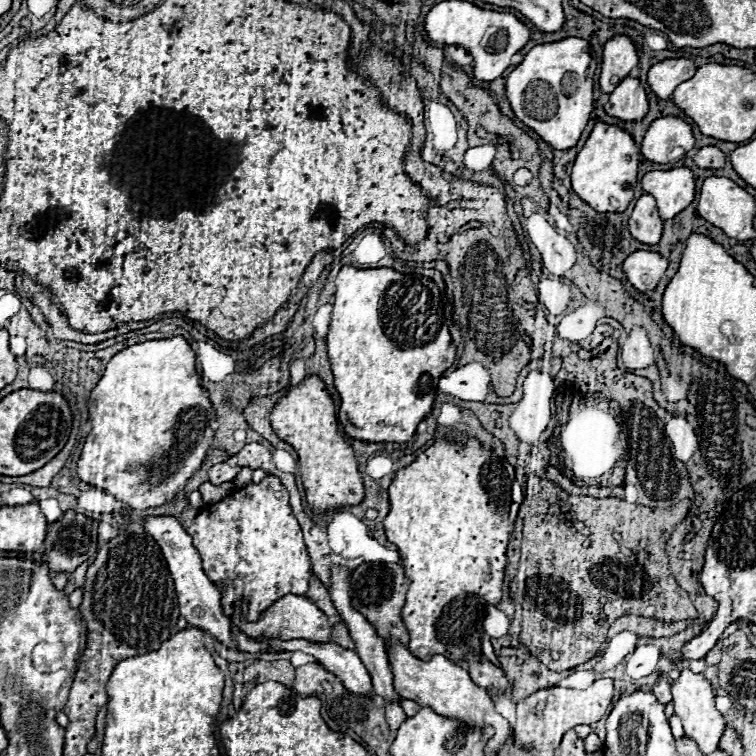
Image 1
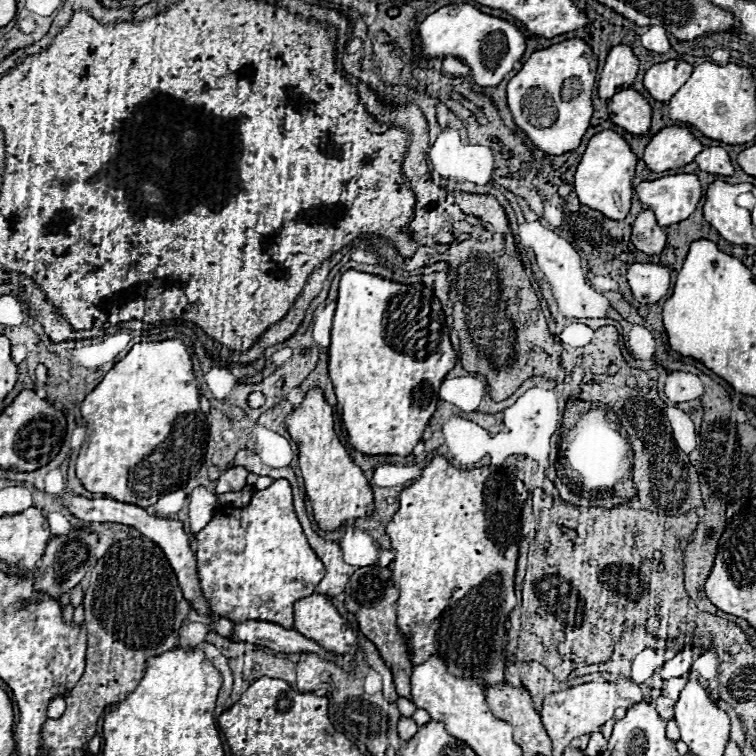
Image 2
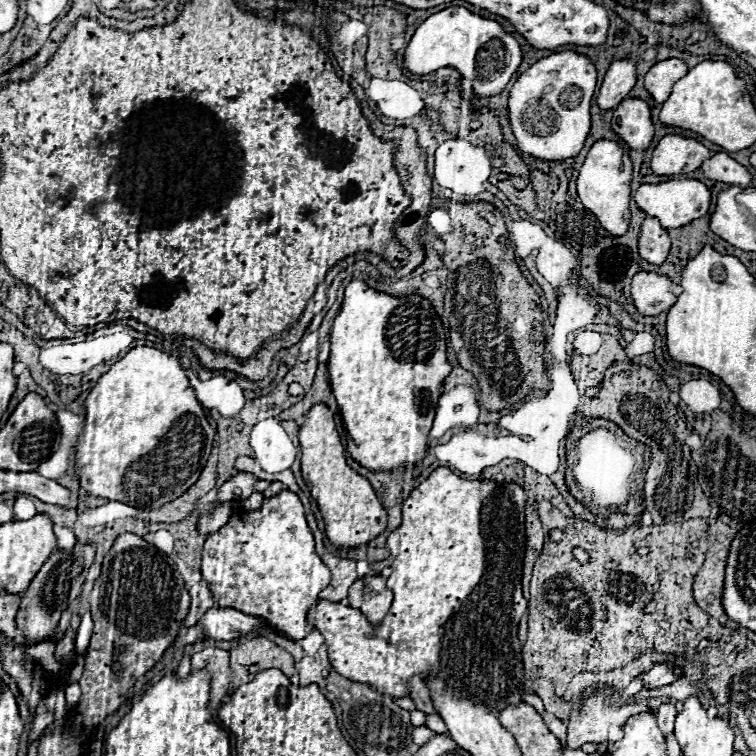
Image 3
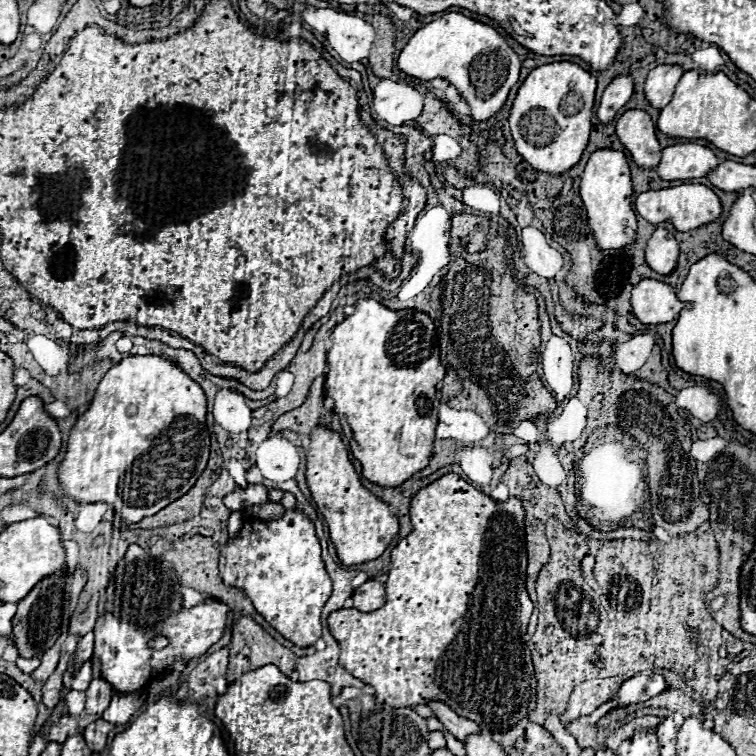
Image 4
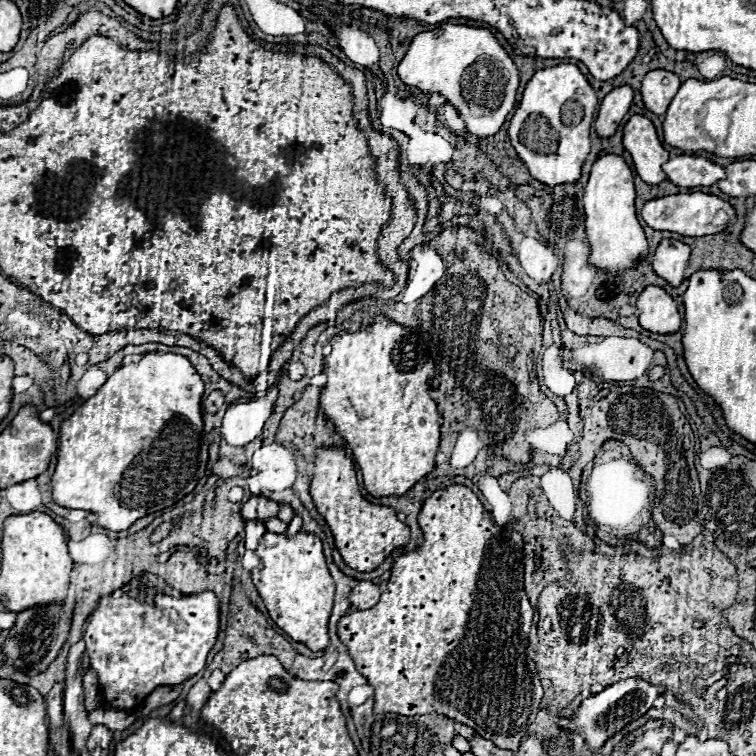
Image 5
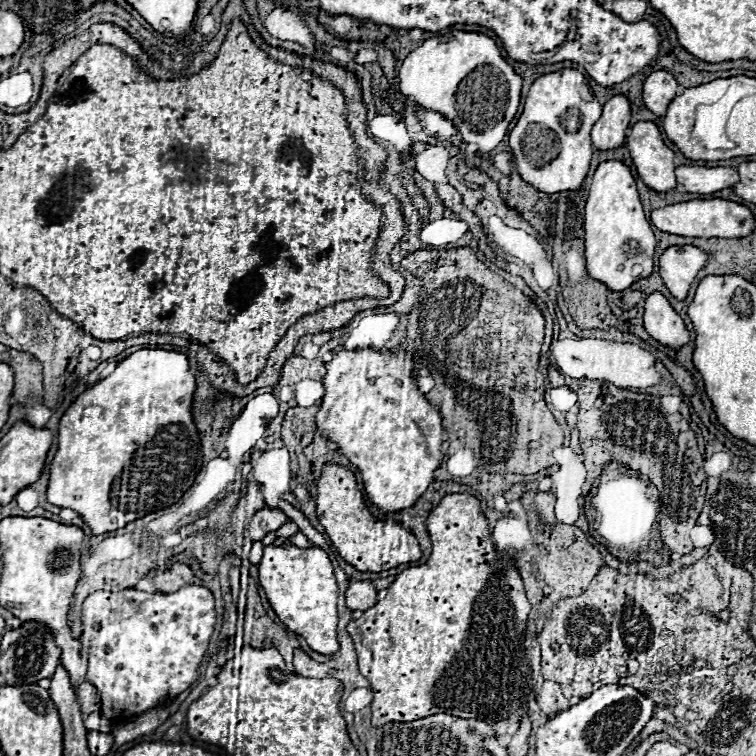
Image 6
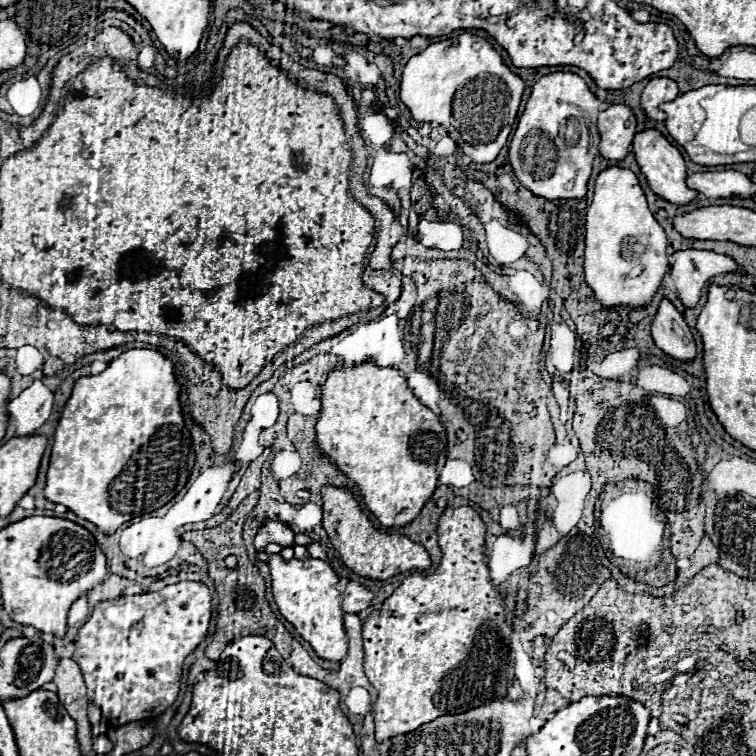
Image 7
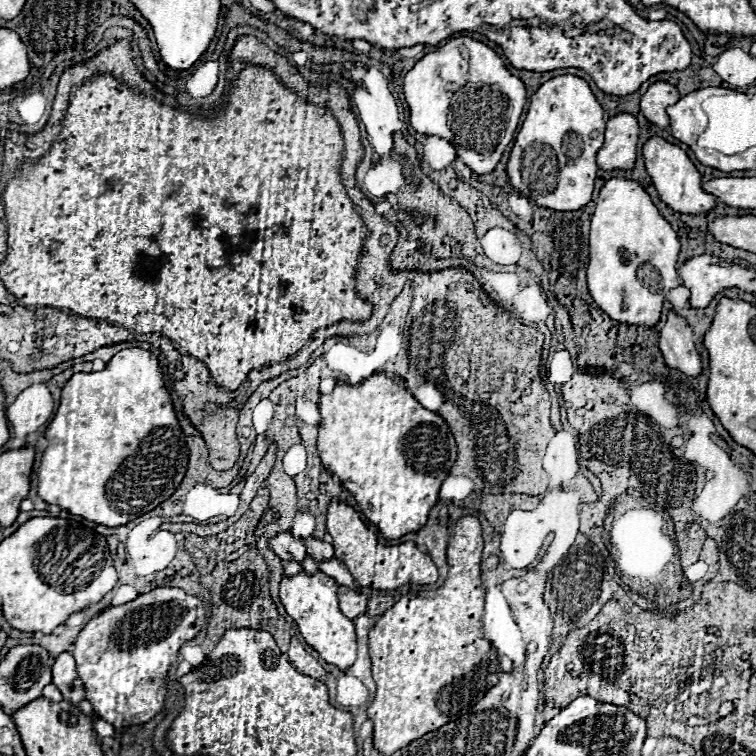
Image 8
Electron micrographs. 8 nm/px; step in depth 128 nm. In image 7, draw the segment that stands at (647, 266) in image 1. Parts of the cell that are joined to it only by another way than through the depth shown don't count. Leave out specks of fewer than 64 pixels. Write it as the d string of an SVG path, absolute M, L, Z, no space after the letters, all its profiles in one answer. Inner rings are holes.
M664 298L660 302L656 316L650 324L650 332L656 346L668 356L678 358L678 360L692 360L696 356L694 336L688 324L684 322L682 314L674 308L670 300Z

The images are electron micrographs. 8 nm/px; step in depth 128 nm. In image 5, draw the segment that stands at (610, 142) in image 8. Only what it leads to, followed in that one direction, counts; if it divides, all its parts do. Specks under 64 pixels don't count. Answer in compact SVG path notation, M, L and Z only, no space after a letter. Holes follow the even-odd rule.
M618 86L614 90L610 90L598 110L598 118L596 118L596 132L606 138L612 136L618 128L618 124L622 122L622 118L626 116L630 104L632 104L634 92L630 86Z

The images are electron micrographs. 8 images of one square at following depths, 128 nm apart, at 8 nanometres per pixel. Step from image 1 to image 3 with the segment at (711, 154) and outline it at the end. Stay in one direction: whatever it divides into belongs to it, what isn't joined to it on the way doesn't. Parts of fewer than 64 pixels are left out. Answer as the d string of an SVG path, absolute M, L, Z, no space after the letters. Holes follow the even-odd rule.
M716 152L710 158L702 162L702 172L706 178L716 180L716 182L726 182L726 184L740 184L740 186L750 186L750 172L738 164L734 158L730 158L726 152Z

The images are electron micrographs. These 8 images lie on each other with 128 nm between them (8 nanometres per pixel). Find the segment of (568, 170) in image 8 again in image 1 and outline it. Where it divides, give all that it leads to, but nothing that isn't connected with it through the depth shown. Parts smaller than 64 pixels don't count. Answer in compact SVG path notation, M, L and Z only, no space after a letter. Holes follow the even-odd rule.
M564 38L558 42L538 44L534 46L524 60L510 72L506 78L506 96L510 100L510 106L518 120L522 120L526 126L530 126L542 140L546 140L556 150L566 150L576 146L582 130L586 128L586 122L590 120L592 112L592 78L588 76L590 66L590 44L582 38Z

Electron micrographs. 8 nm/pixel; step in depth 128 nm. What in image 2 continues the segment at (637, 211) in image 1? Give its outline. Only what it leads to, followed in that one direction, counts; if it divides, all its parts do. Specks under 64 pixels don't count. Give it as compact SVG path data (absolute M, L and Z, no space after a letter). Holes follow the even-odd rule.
M642 208L636 222L632 224L632 244L646 254L660 254L664 250L666 234L656 224L654 212L650 208Z

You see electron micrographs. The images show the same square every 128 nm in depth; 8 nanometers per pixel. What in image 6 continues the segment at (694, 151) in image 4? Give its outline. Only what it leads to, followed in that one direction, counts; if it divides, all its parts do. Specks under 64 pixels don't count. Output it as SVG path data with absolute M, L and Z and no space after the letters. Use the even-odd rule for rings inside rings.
M678 166L676 170L676 182L694 194L712 194L724 188L730 188L740 178L734 168L708 168L708 166Z

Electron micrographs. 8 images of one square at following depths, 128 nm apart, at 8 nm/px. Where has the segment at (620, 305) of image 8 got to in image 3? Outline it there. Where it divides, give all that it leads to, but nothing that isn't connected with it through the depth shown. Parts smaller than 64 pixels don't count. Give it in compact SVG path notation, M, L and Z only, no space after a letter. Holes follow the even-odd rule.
M596 140L578 172L578 196L610 234L624 234L630 224L632 160L614 140Z

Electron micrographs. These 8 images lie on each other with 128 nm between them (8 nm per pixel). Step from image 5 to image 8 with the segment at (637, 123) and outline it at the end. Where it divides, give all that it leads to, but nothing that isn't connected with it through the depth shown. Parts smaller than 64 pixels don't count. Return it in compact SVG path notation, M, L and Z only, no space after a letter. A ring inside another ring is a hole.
M654 136L642 144L642 158L646 164L646 172L650 174L662 202L668 204L672 210L680 210L684 214L700 214L700 212L708 212L716 206L716 198L702 190L702 186L700 186L702 176L698 174L698 170L694 168L694 164L690 162L688 154L682 148L668 144L660 136Z

